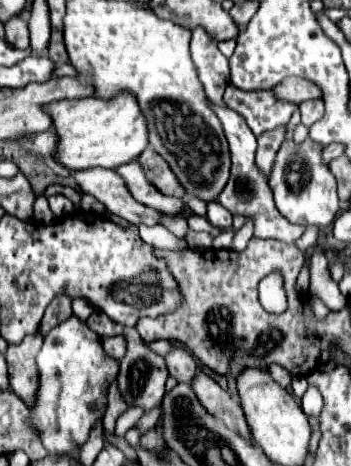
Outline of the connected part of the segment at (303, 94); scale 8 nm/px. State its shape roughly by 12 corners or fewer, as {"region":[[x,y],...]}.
{"region":[[288,77],[272,93],[300,105],[322,97],[318,87],[302,77]]}

